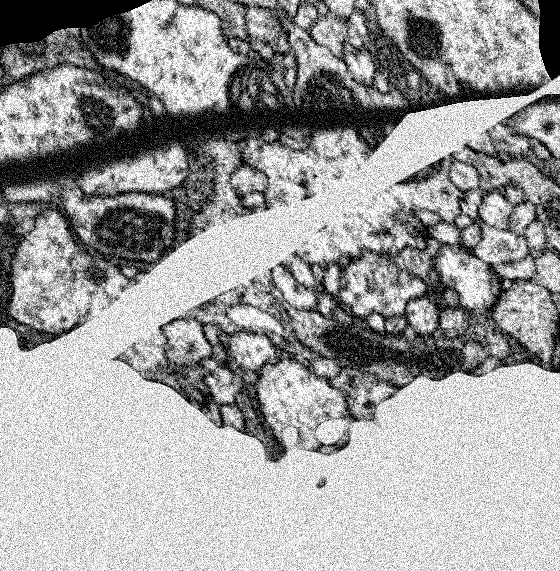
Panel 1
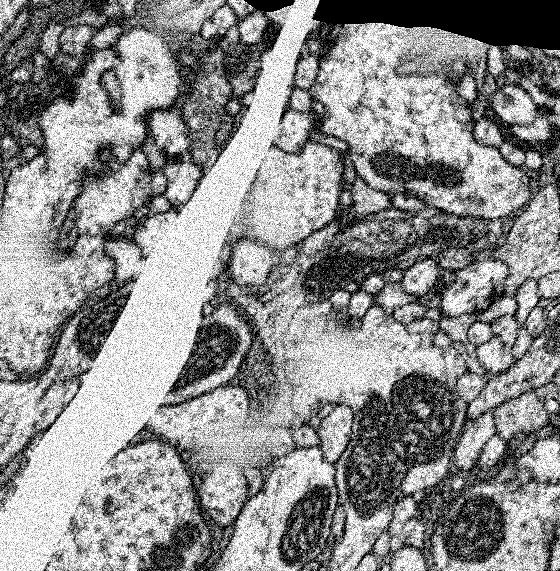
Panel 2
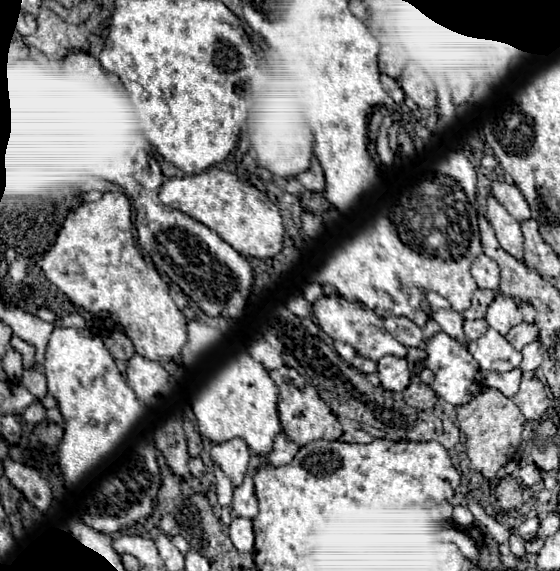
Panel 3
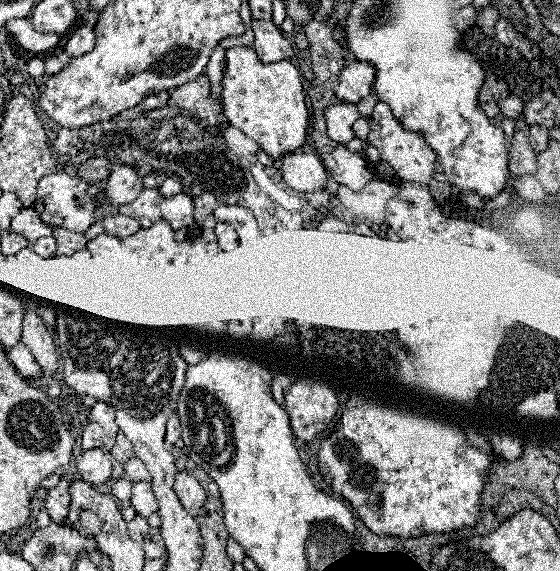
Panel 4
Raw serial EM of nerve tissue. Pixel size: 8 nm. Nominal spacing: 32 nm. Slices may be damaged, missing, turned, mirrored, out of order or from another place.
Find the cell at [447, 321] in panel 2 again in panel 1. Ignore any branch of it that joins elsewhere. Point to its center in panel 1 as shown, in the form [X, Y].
[449, 234]

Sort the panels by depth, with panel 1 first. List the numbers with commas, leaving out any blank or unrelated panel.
1, 3, 4, 2

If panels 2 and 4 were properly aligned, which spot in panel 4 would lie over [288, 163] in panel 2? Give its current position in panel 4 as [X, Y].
[270, 72]

